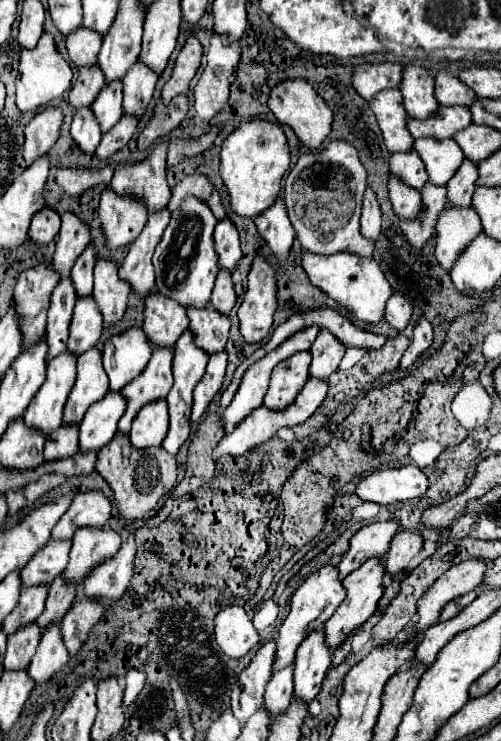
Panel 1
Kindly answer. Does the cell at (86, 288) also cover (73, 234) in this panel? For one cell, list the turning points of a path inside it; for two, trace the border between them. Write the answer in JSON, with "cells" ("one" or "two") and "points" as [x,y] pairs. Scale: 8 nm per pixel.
{"cells":"two","points":[[69,277],[71,269],[74,267],[76,258],[78,258],[78,256],[86,249],[86,246],[90,243]]}

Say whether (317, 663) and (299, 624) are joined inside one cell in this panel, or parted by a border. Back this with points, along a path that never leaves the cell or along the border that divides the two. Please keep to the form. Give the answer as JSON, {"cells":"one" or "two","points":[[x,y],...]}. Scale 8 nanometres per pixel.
{"cells":"two","points":[[294,661],[296,650],[302,643],[302,640],[312,630],[322,628]]}

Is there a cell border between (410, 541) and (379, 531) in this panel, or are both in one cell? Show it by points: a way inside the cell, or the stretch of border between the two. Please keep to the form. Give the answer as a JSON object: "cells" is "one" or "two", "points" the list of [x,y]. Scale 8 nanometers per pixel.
{"cells":"two","points":[[385,557],[394,534],[401,528]]}

